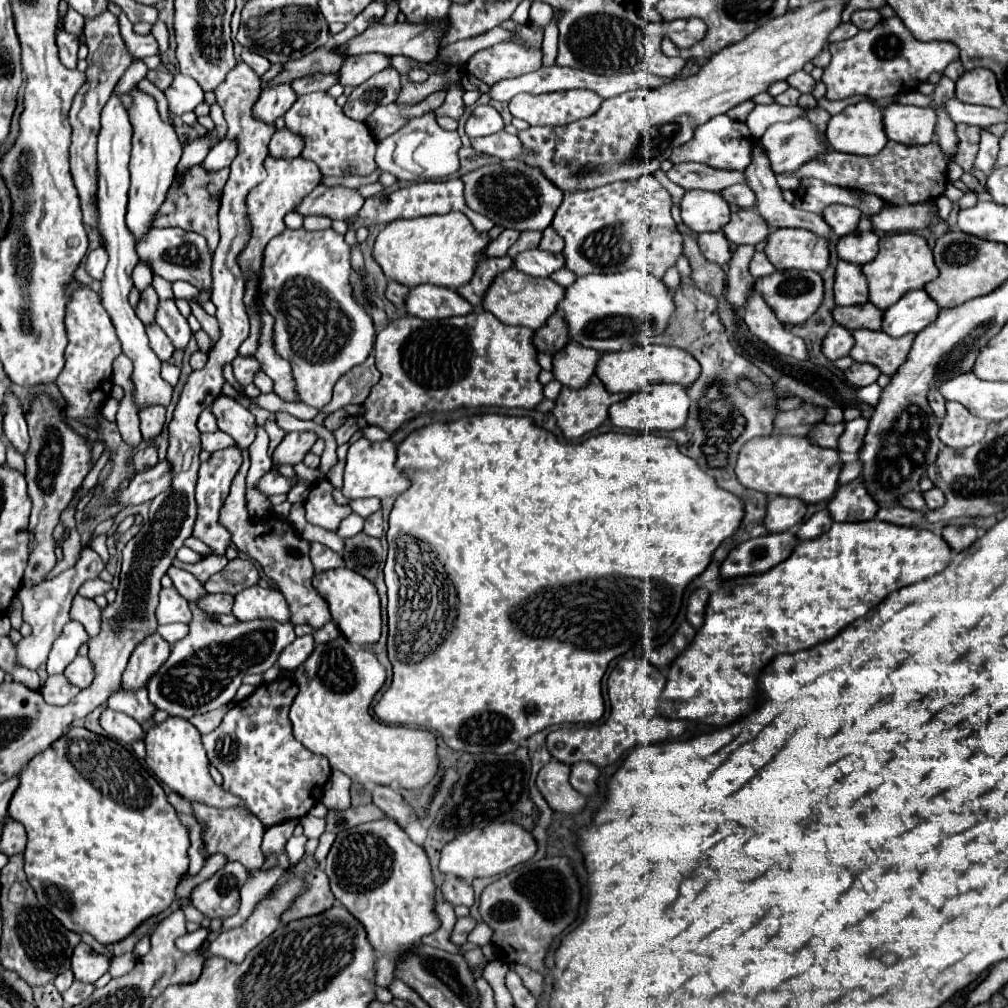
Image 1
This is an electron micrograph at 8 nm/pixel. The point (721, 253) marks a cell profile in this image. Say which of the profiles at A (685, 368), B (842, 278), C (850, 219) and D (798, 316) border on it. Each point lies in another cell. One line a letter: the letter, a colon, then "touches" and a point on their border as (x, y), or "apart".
A: apart
B: apart
C: apart
D: apart

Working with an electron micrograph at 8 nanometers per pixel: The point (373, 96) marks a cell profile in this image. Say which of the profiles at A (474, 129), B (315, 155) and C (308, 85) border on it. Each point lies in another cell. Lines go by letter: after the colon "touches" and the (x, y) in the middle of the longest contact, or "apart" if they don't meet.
A: apart
B: touches (352, 118)
C: apart

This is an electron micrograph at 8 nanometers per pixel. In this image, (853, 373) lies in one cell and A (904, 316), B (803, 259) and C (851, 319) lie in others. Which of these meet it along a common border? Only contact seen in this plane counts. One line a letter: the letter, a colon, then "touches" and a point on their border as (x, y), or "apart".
A: apart
B: apart
C: apart

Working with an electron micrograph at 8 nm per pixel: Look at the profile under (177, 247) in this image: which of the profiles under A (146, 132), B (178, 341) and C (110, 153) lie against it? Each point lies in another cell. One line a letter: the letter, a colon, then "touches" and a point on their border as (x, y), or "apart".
A: touches (145, 234)
B: apart
C: touches (136, 251)

